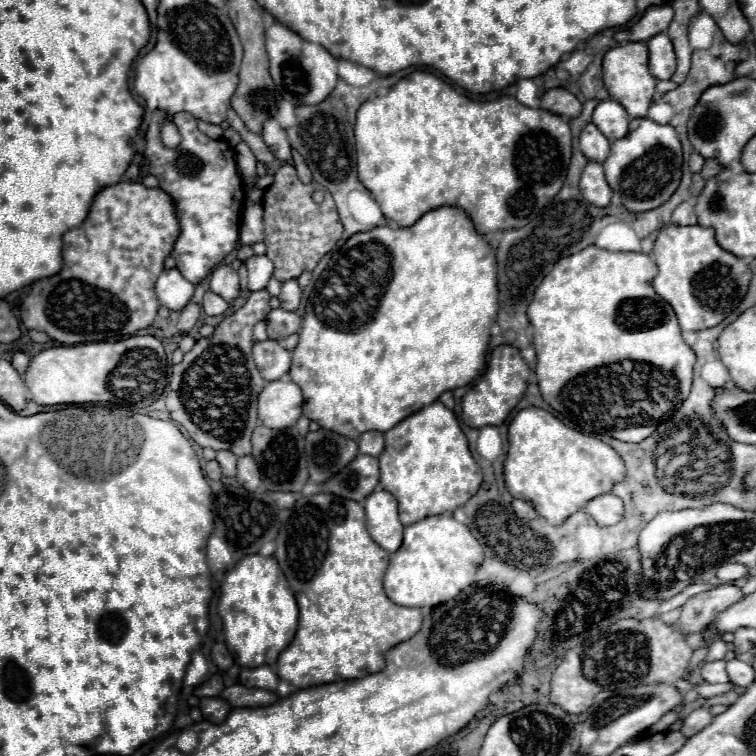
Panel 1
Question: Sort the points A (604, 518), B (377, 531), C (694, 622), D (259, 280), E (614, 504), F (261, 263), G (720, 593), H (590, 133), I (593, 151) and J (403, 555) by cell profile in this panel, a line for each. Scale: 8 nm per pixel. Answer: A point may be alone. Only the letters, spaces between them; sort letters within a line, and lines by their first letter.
A E
B
C G
D F
H I
J

